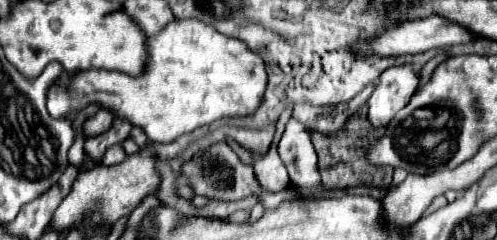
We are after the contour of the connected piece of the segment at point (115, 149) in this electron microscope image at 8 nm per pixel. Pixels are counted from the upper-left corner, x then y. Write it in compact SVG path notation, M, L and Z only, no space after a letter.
M113 144L113 146L105 152L105 158L101 160L101 164L103 164L103 166L115 166L115 164L121 164L125 158L127 158L127 154L123 152L123 146L121 146L121 144Z

